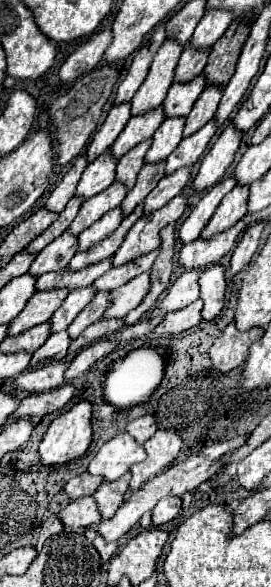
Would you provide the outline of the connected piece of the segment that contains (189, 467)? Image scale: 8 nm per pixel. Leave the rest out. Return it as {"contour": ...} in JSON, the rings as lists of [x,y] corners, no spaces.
{"contour":[[[240,434],[236,438],[230,438],[230,440],[224,440],[224,442],[216,442],[211,446],[204,447],[201,450],[192,453],[189,457],[178,464],[172,464],[168,470],[164,470],[162,474],[154,476],[152,480],[148,480],[142,488],[138,488],[132,496],[128,496],[122,504],[122,508],[116,510],[116,514],[110,518],[110,520],[100,520],[98,524],[92,524],[88,526],[90,530],[98,532],[104,540],[108,542],[116,542],[120,536],[124,536],[140,518],[144,512],[150,512],[158,500],[166,498],[166,496],[182,496],[184,492],[188,490],[194,490],[198,488],[202,482],[214,478],[218,472],[222,472],[226,466],[228,466],[228,460],[226,456],[230,456],[236,448],[240,448],[244,442],[246,442],[248,434]]]}

